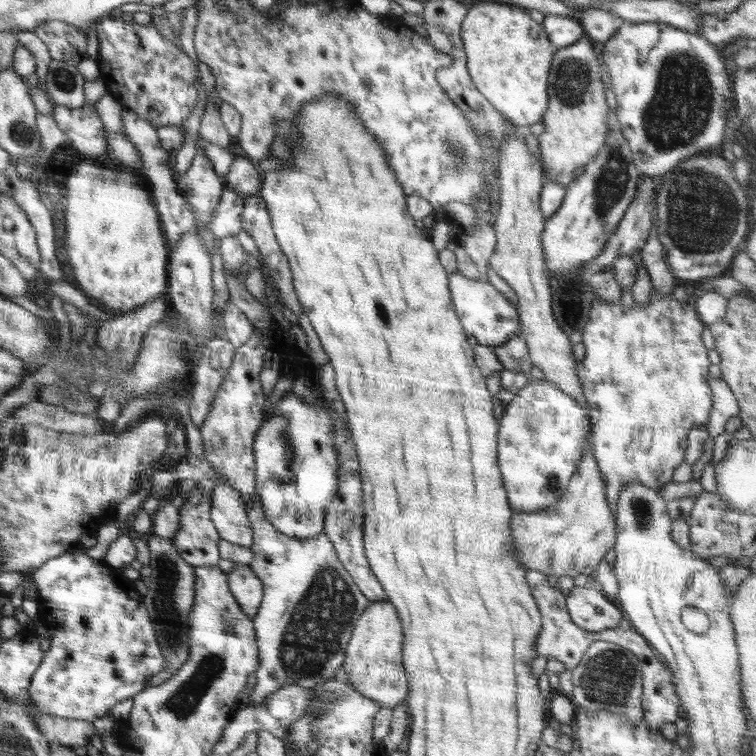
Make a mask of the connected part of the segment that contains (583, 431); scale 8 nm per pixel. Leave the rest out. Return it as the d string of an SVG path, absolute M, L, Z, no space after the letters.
M546 379L531 380L505 404L502 418L499 420L498 466L513 513L549 512L558 504L578 463L582 462L582 453L586 451L586 437L590 434L589 412L586 412L582 404L578 404L572 396L562 392L562 388L556 388Z

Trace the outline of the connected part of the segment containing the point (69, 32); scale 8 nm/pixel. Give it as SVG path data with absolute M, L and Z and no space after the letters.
M46 20L42 21L33 32L44 41L54 60L77 65L88 57L87 34L76 26L71 26L62 20Z

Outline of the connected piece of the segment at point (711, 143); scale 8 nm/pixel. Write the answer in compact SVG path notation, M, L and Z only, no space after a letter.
M624 22L620 27L614 36L599 46L599 51L603 54L603 59L608 65L610 82L612 82L611 90L616 96L616 104L618 106L617 117L622 129L622 134L628 141L628 146L633 156L633 163L636 165L636 168L641 174L650 176L650 178L656 178L656 176L662 178L666 172L670 172L674 167L677 167L682 160L693 157L694 154L696 155L708 150L718 151L726 130L726 116L733 102L730 76L728 76L726 66L718 54L719 47L709 40L701 38L697 33L682 31L681 29L673 28L674 26L662 22Z

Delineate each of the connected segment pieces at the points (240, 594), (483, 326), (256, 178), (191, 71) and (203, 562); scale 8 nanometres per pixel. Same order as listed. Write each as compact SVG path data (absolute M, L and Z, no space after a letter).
M234 563L227 576L230 592L236 597L238 605L250 619L254 618L263 597L262 581L252 572L249 565L242 563Z
M458 271L447 274L447 277L451 304L459 316L462 329L468 337L476 338L478 345L500 346L508 342L514 334L520 333L521 324L517 308L494 285L482 277L478 280L465 278Z
M235 155L230 172L224 177L227 188L232 188L243 196L252 196L262 186L263 172L247 156Z
M106 16L100 20L98 25L97 36L100 48L97 63L100 67L100 78L107 84L107 92L118 99L124 109L134 111L138 116L150 122L152 126L184 125L198 102L198 88L202 82L201 65L196 65L196 62L191 60L178 47L178 44L164 38L152 22L142 25L135 20L128 23L120 17Z
M196 485L189 492L186 502L178 509L180 514L180 528L171 539L172 546L180 554L180 558L194 567L217 565L221 556L219 555L218 531L211 519L211 495L204 494L202 487Z

